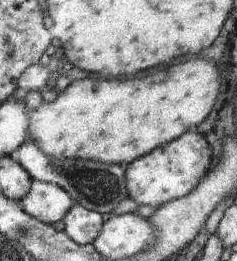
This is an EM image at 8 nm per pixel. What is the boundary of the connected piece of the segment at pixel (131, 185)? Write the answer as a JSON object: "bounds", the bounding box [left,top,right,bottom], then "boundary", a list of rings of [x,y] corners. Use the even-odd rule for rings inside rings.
{"bounds":[125,131,213,207],"boundary":[[[186,131],[178,139],[165,143],[125,167],[130,198],[140,205],[160,207],[188,195],[201,181],[213,162],[212,148],[203,134]]]}

